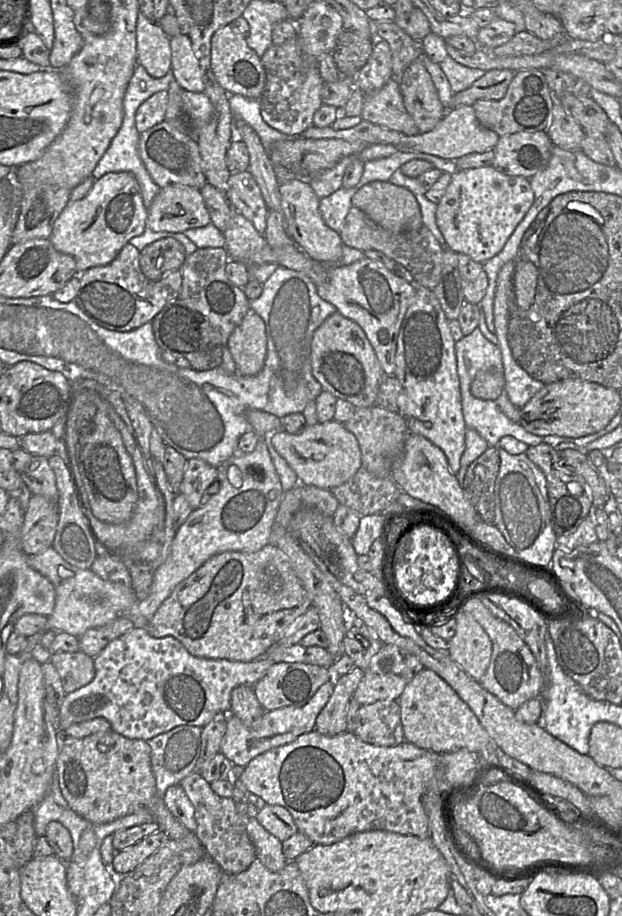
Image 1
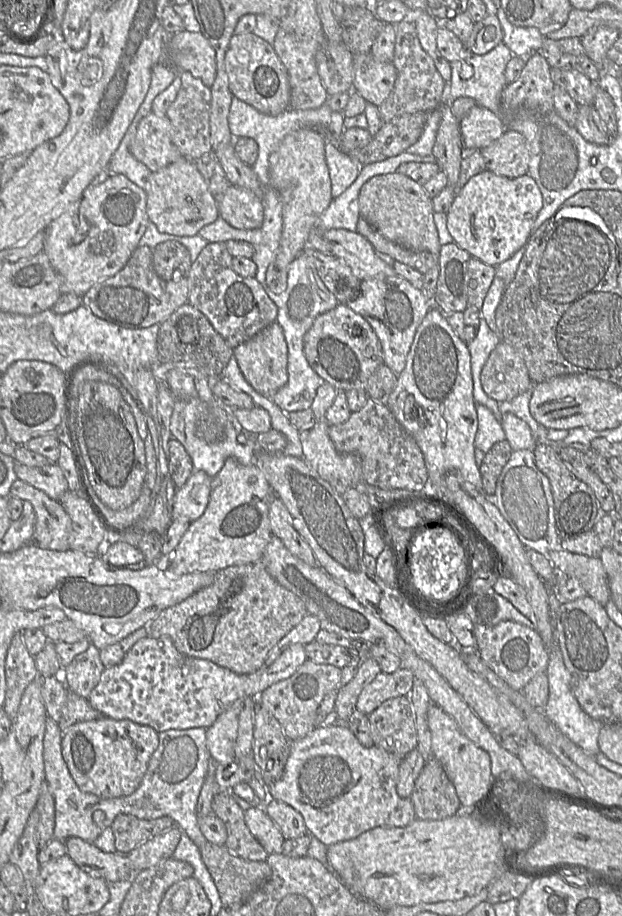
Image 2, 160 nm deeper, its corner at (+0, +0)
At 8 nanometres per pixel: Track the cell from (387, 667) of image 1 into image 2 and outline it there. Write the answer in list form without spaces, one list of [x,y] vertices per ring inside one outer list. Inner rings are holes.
[[[404,667],[390,674],[380,672],[362,690],[356,703],[356,709],[368,716],[383,702],[396,697],[408,696],[414,680],[413,673]]]

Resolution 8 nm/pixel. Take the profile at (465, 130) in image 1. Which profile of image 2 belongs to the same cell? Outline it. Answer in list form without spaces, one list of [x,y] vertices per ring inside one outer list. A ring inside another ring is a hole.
[[[478,104],[461,119],[459,129],[466,152],[481,150],[507,130],[504,118]]]

